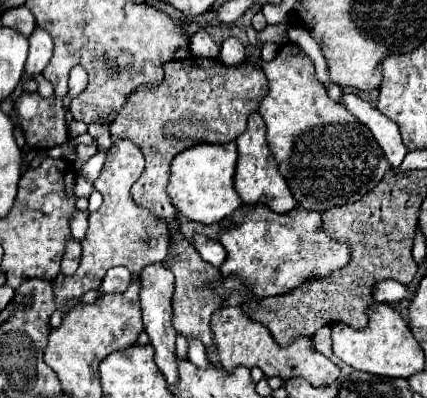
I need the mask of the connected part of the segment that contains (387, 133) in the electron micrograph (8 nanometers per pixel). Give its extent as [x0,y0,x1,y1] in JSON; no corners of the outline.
[344,93,408,167]

